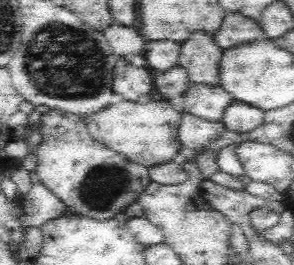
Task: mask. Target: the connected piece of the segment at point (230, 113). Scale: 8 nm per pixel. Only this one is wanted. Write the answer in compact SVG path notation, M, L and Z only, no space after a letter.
M232 99L223 110L222 123L225 129L237 133L249 133L263 124L264 110Z

